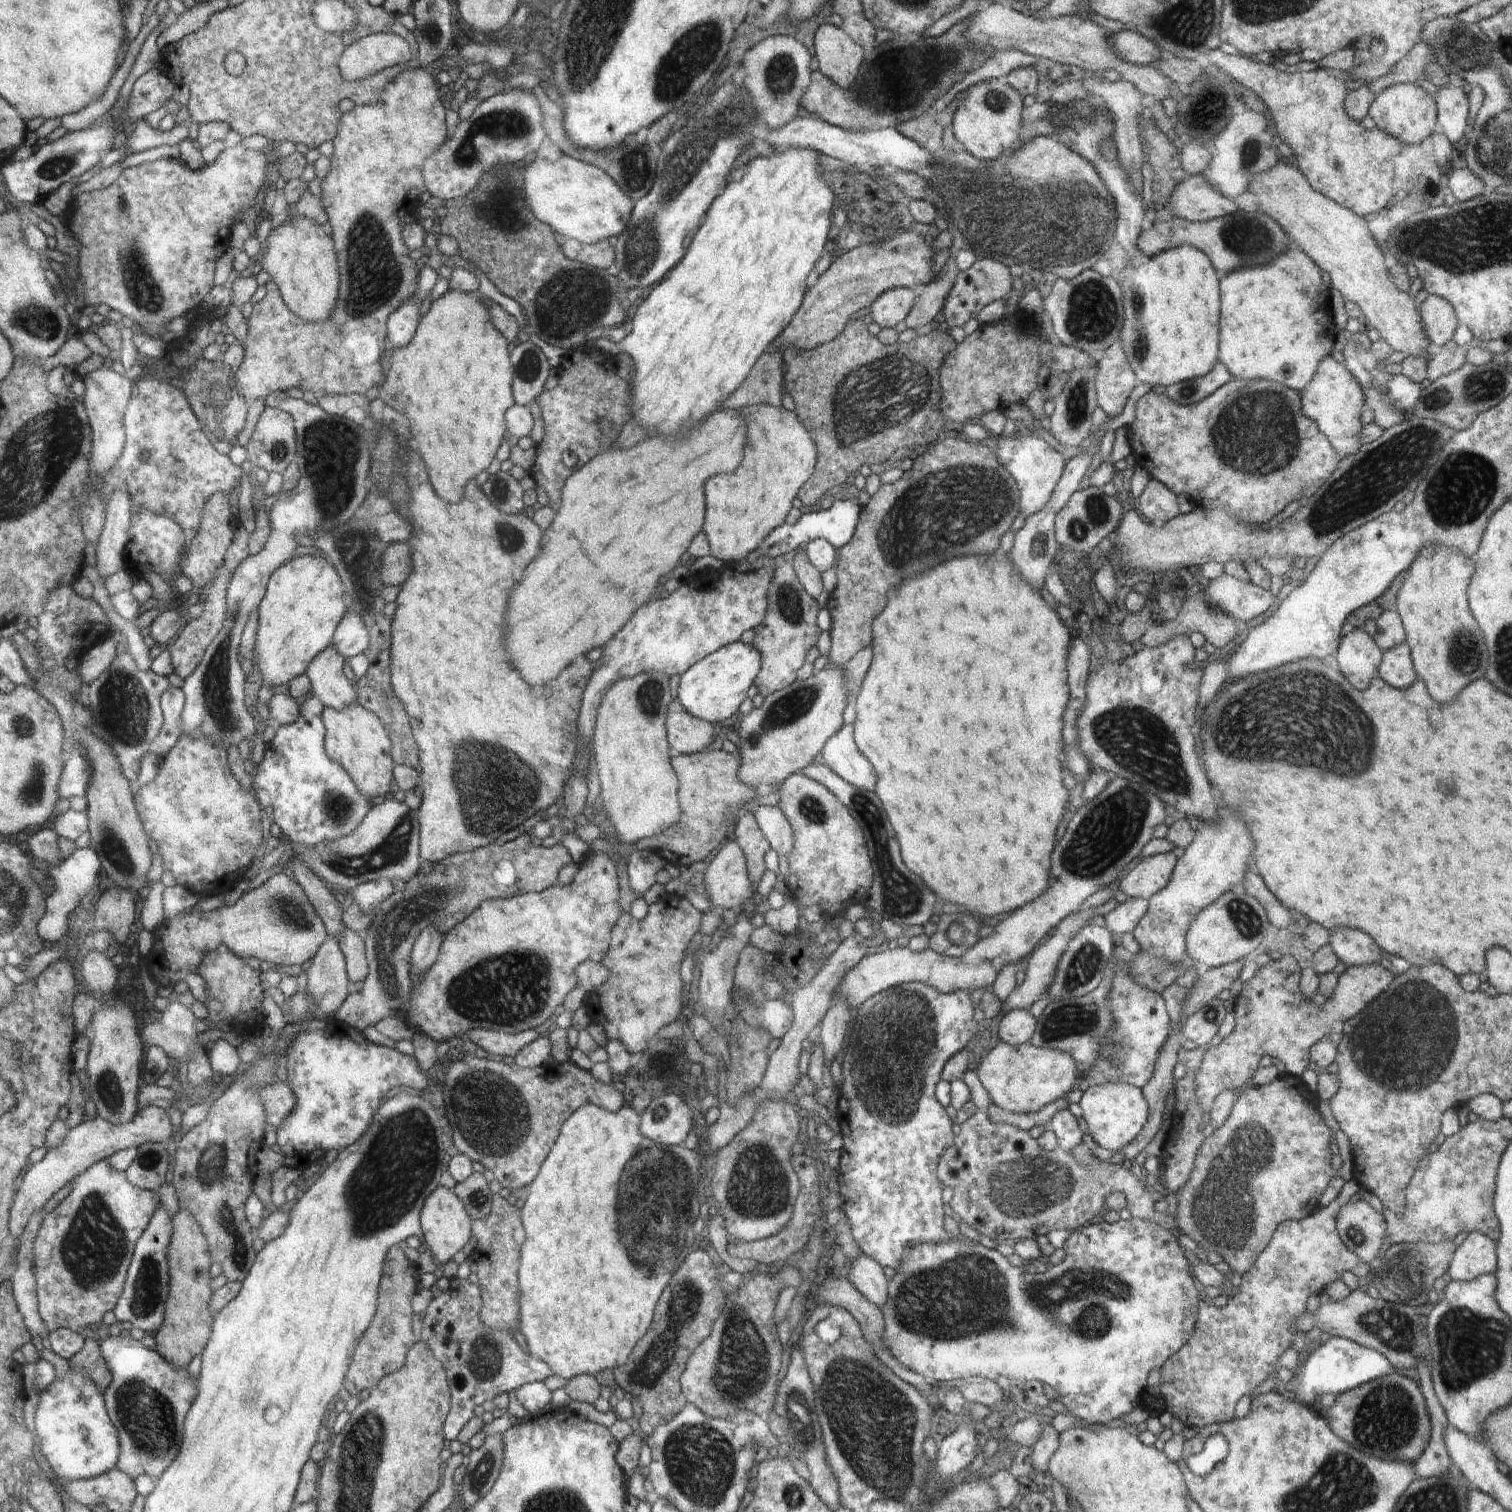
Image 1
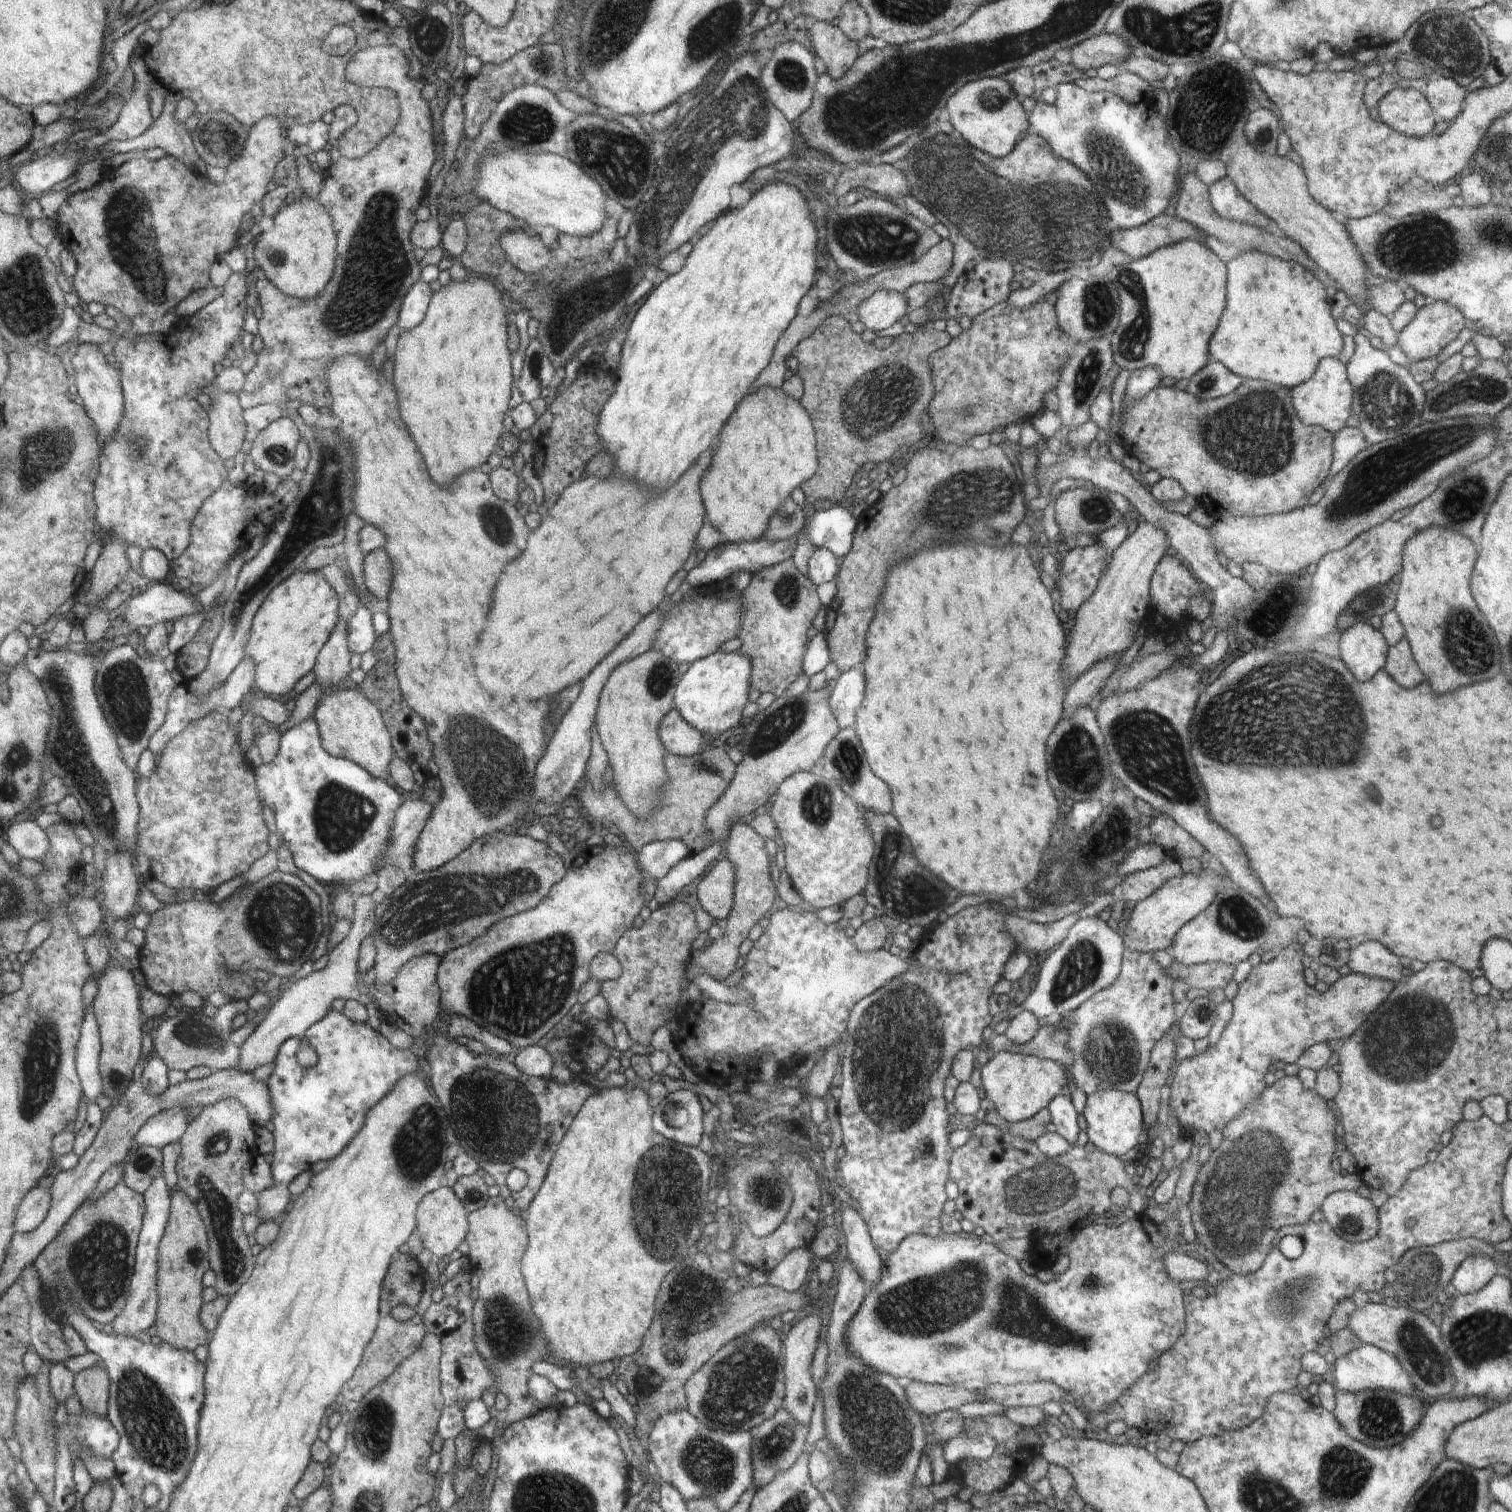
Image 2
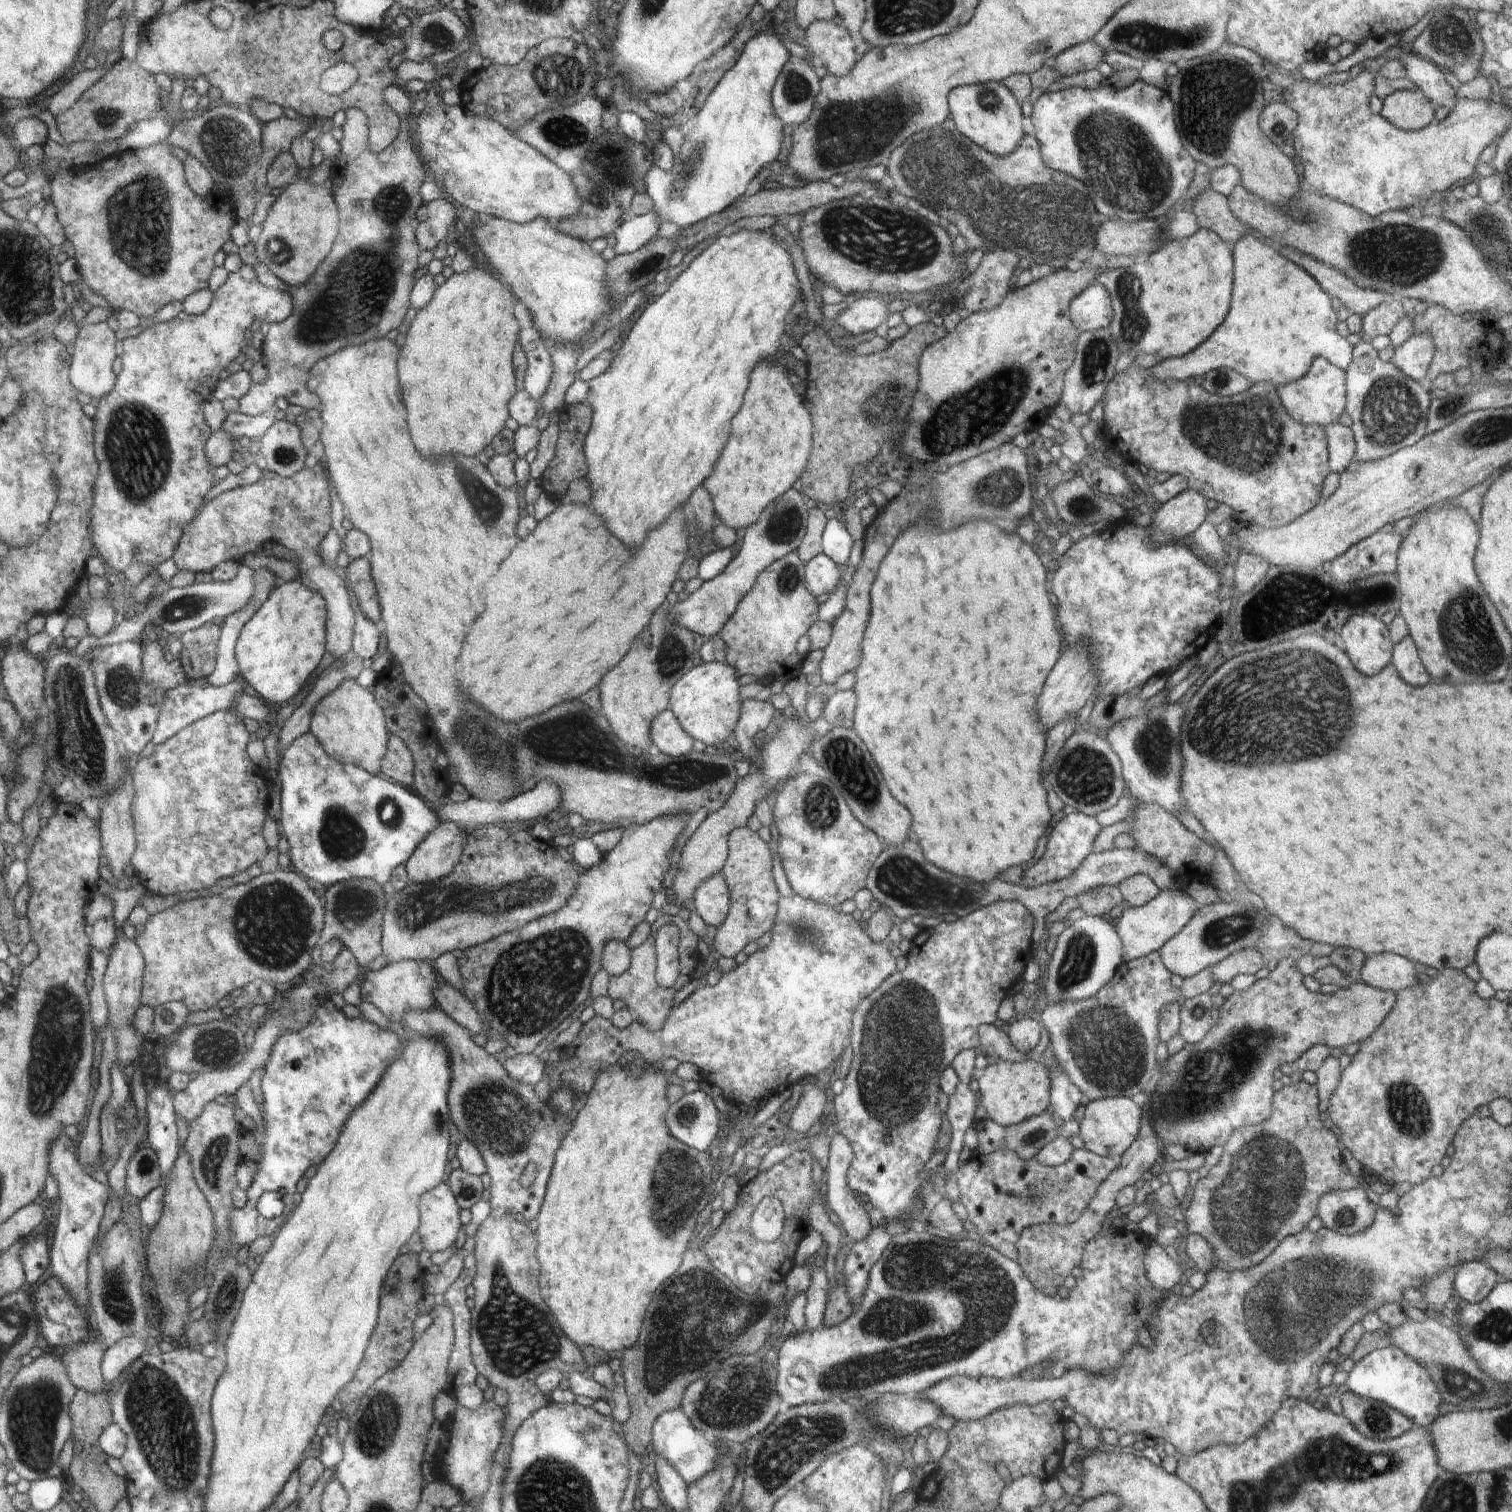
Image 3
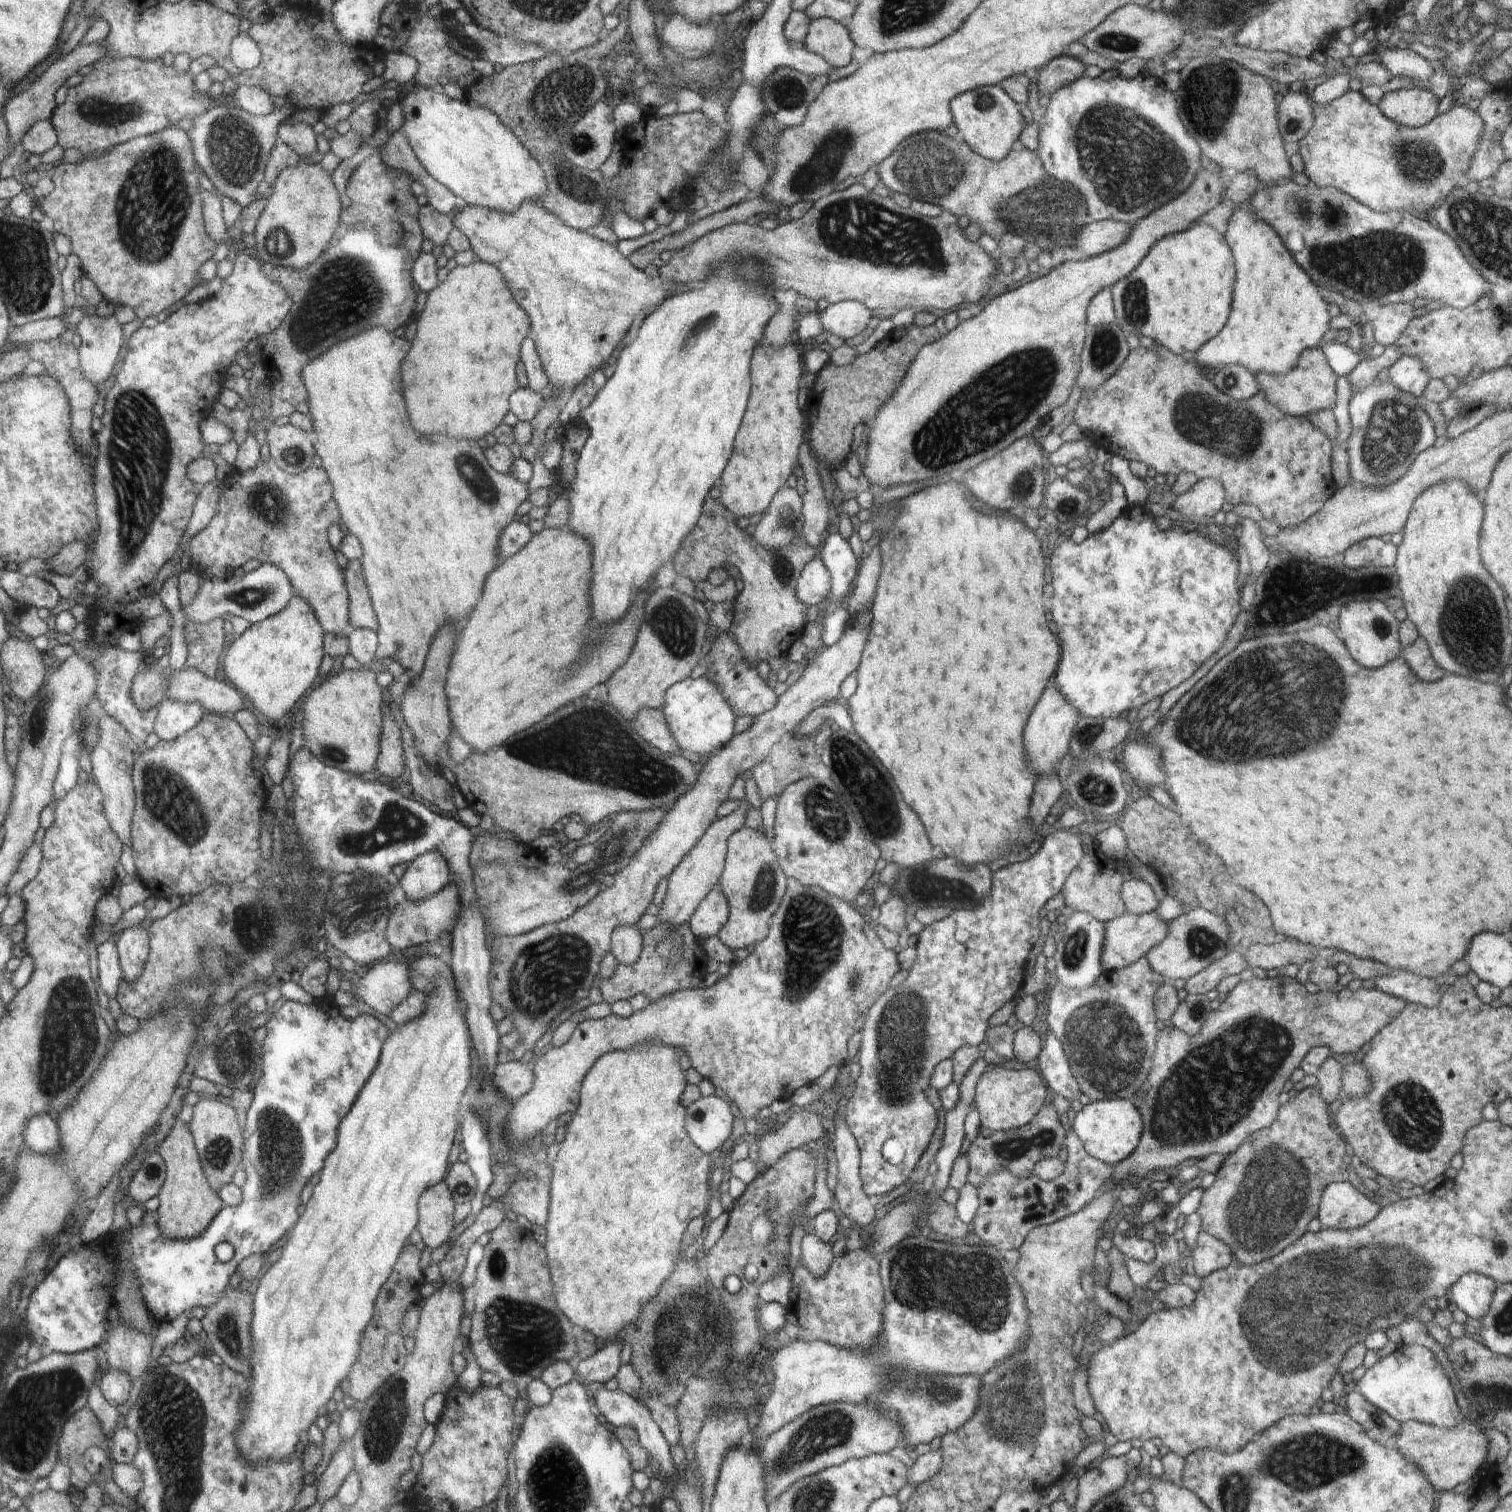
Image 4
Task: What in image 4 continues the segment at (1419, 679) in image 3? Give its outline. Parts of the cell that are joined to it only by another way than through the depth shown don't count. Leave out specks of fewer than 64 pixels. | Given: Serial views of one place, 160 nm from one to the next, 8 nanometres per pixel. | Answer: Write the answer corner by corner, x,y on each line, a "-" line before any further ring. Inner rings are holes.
1418,637
1411,644
1401,651
1400,656
1405,658
1405,661
1410,664
1410,668
1414,670
1414,674
1426,682
1434,682
1442,678
1442,668
1434,664
1432,653
1430,652
1427,642

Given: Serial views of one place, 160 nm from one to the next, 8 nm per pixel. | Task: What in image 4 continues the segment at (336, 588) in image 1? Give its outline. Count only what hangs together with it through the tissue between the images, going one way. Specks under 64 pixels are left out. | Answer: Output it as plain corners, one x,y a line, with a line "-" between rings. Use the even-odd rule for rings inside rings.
295,595
281,613
251,624
244,634
233,637
223,662
223,678
250,698
252,706
269,722
280,720
320,672
324,631
311,604

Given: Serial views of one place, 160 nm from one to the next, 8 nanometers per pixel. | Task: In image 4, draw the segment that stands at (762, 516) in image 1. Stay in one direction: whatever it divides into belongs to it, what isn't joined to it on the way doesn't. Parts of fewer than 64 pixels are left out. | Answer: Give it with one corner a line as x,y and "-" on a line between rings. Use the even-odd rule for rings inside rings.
760,345
753,350
754,368
752,368
752,392
750,410
746,410
746,422
742,422
742,434
738,434
738,446
734,446
734,462
730,462
730,470
726,470
726,478
719,483
720,500
736,518
745,523
753,514
765,513
772,504
778,488
784,487
788,476
792,474
794,462
798,456
798,448
802,444
803,414
798,408
798,386
802,378
800,356
794,345
781,347

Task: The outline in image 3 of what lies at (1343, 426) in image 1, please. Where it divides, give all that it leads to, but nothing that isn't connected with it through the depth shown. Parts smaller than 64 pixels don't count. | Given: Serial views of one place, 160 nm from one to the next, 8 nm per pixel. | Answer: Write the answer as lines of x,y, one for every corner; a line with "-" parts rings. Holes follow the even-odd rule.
1314,357
1310,368
1299,379
1278,384
1276,388
1281,405
1295,422
1323,427
1328,423
1336,422
1345,411
1345,372
1334,366
1327,358

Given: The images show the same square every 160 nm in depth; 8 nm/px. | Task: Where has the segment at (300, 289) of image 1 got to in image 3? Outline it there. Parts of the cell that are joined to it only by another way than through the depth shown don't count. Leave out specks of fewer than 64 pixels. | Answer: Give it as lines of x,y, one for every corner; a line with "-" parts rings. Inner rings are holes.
294,178
283,189
275,193
274,204
268,209
261,224
262,232
255,243
258,264
268,266
268,270
277,274
285,284
300,286
316,273
318,266
331,252
336,234
338,234
338,212
336,212
336,204
328,189
312,185
308,180

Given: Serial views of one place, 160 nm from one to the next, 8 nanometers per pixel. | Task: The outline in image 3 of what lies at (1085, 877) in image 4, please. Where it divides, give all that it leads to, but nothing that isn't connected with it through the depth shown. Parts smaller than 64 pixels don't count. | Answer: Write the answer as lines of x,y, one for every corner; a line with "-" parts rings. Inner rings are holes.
1104,885
1087,890
1078,894
1077,899
1080,903
1079,908
1086,915
1105,919
1110,919
1114,913
1126,907
1126,902
1117,885
-
1107,913
1111,916
1106,916

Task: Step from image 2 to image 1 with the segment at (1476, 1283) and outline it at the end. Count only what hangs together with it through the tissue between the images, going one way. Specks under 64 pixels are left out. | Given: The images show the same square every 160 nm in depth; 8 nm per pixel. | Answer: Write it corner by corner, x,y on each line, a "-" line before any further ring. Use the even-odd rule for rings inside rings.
1474,1231
1457,1246
1446,1277
1454,1281
1471,1281
1482,1275
1494,1275
1497,1265
1496,1243

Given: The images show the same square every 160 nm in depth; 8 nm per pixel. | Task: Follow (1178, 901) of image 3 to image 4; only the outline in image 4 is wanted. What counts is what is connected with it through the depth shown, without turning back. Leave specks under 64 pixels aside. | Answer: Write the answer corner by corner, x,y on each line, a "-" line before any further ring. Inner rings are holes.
1155,911
1143,915
1131,915
1125,912
1121,917
1109,920
1105,923
1104,946
1101,954
1102,970
1108,972
1123,969
1140,960
1166,936
1168,925
1168,922
1158,919

